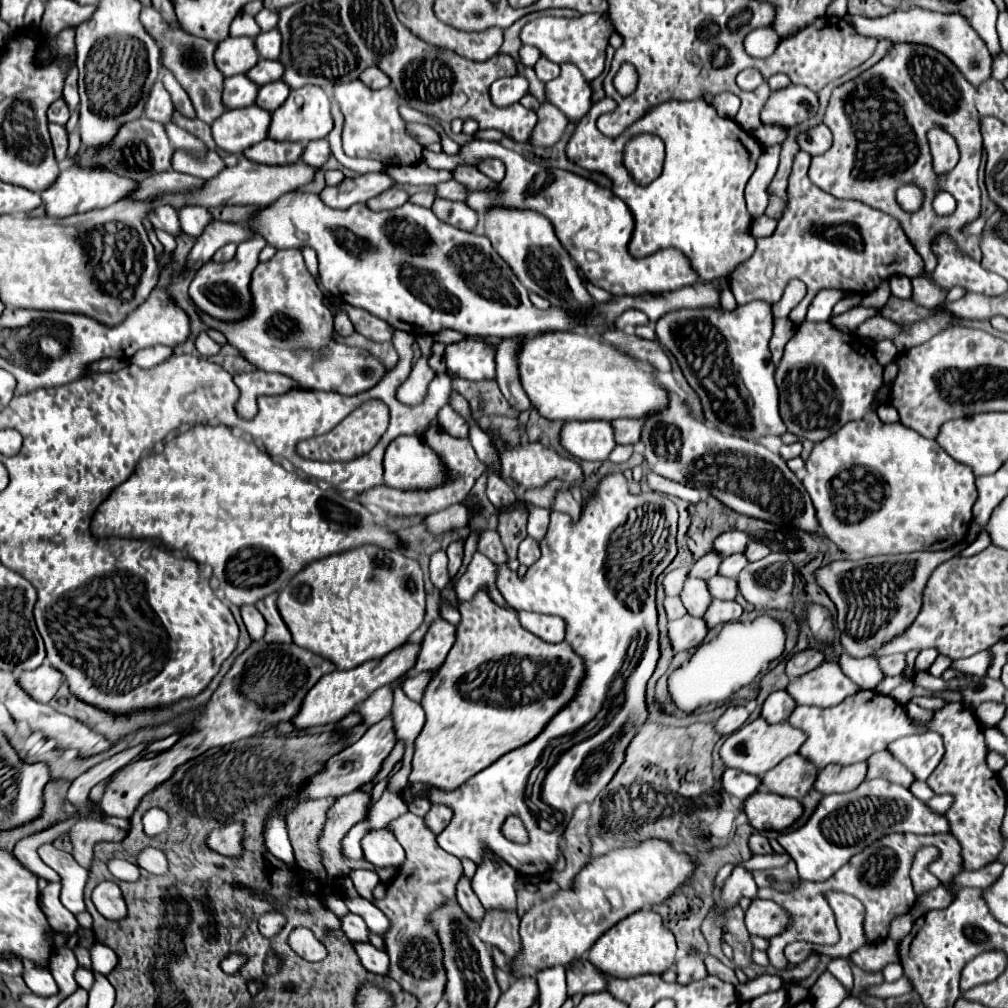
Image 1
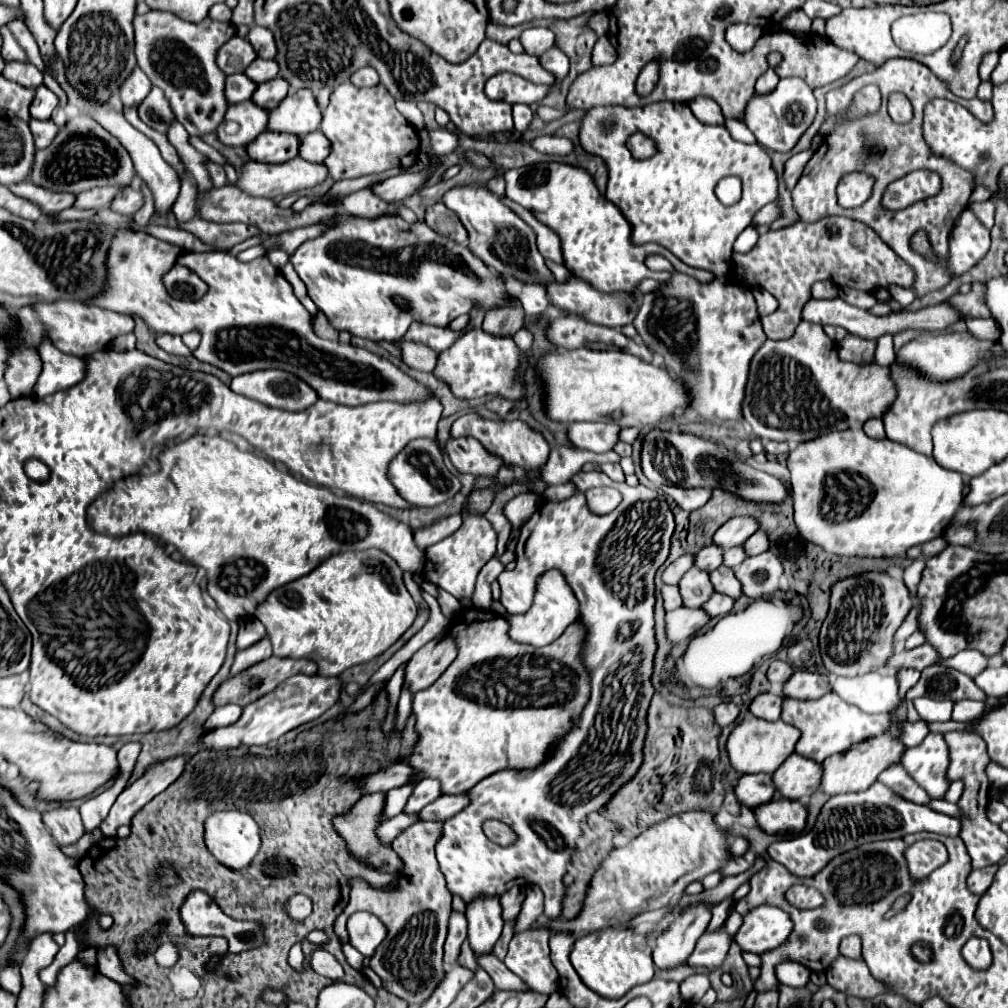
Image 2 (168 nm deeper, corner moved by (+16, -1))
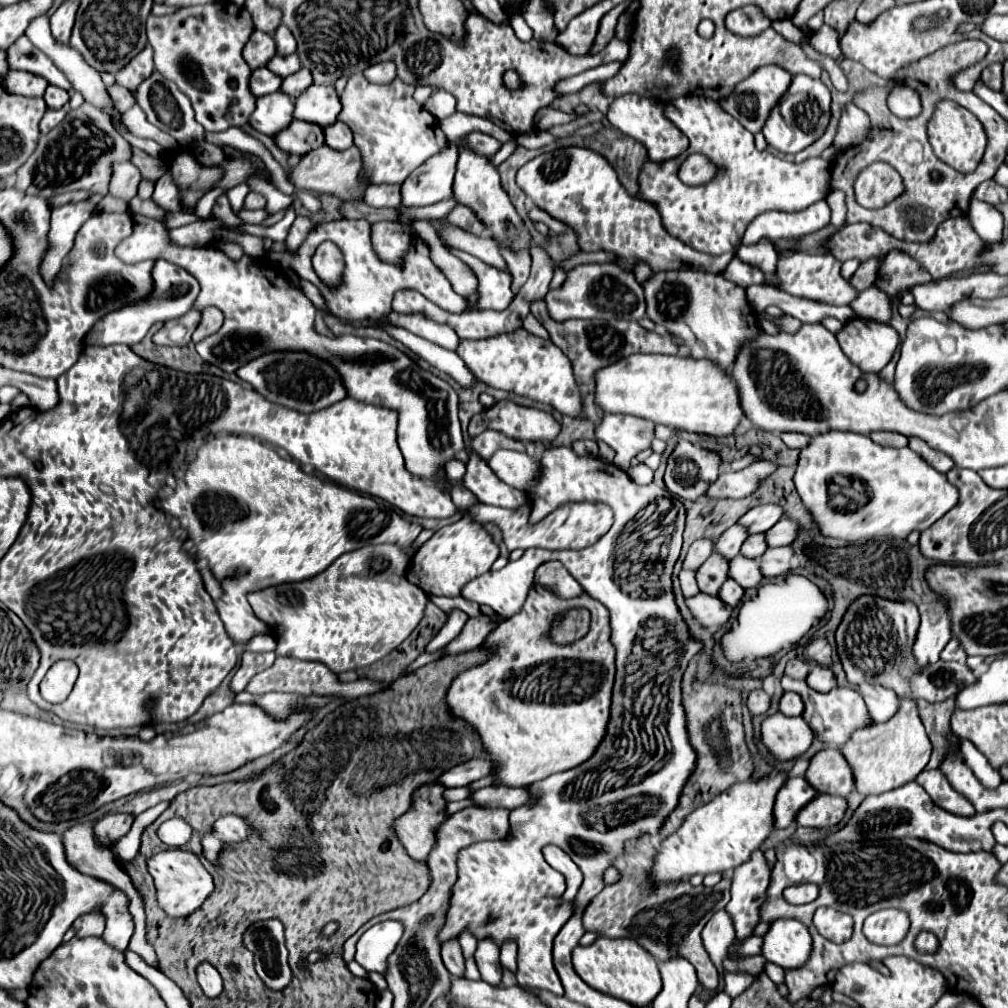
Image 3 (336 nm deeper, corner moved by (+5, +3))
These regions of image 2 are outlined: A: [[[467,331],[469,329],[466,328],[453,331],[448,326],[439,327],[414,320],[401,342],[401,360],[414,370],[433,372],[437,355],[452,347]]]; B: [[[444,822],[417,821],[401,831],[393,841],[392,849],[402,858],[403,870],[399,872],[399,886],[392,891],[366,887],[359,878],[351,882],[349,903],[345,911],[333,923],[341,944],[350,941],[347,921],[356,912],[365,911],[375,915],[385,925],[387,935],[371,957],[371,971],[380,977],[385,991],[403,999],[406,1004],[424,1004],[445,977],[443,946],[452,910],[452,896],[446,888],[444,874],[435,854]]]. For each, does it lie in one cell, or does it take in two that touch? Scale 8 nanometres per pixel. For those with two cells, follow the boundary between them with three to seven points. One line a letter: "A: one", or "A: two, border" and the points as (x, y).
A: two, border (402, 341), (410, 339), (425, 342), (438, 353)
B: one

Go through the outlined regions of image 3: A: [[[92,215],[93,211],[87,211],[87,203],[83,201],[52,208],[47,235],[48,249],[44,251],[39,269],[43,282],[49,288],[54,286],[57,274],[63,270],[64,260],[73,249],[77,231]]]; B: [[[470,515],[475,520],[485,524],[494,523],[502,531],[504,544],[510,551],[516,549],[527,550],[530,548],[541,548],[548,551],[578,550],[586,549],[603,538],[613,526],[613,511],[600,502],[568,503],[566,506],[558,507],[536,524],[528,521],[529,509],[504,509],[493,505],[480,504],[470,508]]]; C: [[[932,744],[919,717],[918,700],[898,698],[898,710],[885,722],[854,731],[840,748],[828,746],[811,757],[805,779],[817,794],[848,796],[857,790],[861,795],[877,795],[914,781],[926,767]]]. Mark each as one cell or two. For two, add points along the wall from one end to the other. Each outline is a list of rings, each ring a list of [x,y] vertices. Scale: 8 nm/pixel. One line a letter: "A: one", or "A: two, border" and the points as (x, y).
A: one
B: one
C: two, border (840, 748), (840, 752), (850, 767), (855, 789)

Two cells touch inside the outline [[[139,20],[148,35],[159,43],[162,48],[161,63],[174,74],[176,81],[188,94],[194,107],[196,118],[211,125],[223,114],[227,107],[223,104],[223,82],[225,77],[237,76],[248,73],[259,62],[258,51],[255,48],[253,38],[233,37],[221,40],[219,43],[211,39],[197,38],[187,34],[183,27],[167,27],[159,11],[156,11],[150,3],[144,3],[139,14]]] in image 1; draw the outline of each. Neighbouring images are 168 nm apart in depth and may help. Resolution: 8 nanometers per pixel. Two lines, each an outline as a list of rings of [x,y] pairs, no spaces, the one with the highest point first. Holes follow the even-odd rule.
[[[150,3],[143,4],[139,20],[148,35],[152,35],[152,38],[162,48],[161,63],[170,70],[171,74],[174,74],[176,81],[180,83],[180,86],[188,94],[190,101],[192,101],[196,118],[211,125],[227,109],[222,99],[225,76],[216,69],[215,64],[217,42],[187,34],[187,31],[183,30],[183,27],[179,26],[179,24],[173,28],[167,27],[167,23],[164,23],[159,11],[156,11]]]
[[[228,35],[228,38],[217,43],[216,69],[225,77],[246,75],[258,62],[259,55],[253,38]]]

